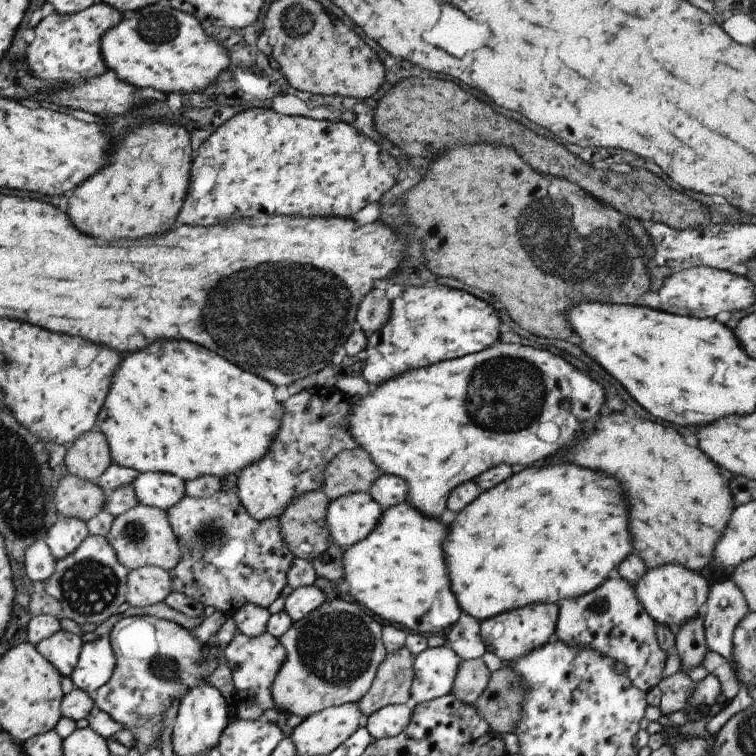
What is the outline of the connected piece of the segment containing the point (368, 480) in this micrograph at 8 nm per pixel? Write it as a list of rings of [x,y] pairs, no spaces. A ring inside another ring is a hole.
[[[344,449],[327,464],[319,490],[333,501],[350,493],[368,492],[379,476],[379,470],[362,449]]]

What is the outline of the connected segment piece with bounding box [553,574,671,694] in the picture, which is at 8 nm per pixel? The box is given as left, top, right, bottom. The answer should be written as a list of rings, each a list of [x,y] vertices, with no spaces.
[[[614,574],[589,593],[575,599],[561,600],[557,604],[558,616],[553,639],[571,647],[591,649],[622,663],[630,684],[646,694],[662,680],[664,661],[671,652],[663,651],[658,646],[656,623],[639,605],[633,590],[627,578]]]

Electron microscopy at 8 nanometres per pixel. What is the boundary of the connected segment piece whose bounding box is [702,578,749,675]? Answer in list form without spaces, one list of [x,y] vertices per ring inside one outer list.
[[[730,579],[715,580],[702,607],[704,642],[707,651],[719,654],[736,672],[732,656],[735,626],[749,613],[741,592]]]

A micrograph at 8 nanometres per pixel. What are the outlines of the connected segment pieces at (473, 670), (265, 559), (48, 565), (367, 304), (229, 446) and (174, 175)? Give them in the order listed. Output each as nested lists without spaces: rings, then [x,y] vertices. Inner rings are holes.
[[[480,659],[461,661],[456,669],[450,696],[458,702],[473,706],[486,688],[490,674]]]
[[[219,490],[208,498],[184,495],[165,511],[165,515],[180,551],[179,561],[174,568],[167,571],[173,593],[183,594],[200,603],[203,608],[210,606],[211,609],[229,616],[246,603],[267,609],[286,586],[285,574],[294,557],[280,536],[279,520],[269,518],[255,521],[243,509],[234,490]]]
[[[35,540],[27,547],[23,556],[23,569],[31,583],[38,585],[54,574],[55,558],[41,540]]]
[[[371,290],[363,296],[357,310],[357,328],[364,334],[371,334],[383,327],[390,316],[390,302],[383,290]]]
[[[157,340],[157,342],[149,344],[147,348],[141,348],[137,352],[127,354],[117,364],[117,368],[115,368],[115,372],[110,378],[110,388],[105,396],[102,408],[95,418],[93,430],[98,430],[105,438],[108,452],[110,453],[110,460],[118,466],[131,468],[137,473],[148,471],[168,473],[169,475],[176,475],[184,482],[202,475],[215,476],[222,480],[226,476],[234,477],[241,468],[247,467],[249,464],[261,459],[267,453],[270,443],[278,431],[283,415],[281,403],[273,399],[273,390],[274,387],[271,384],[267,384],[265,380],[231,366],[227,360],[223,360],[215,352],[209,352],[209,350],[205,350],[205,348],[197,346],[197,344],[191,344],[191,342],[185,342],[185,340],[167,340],[167,342]]]
[[[147,124],[133,128],[129,136],[123,140],[125,148],[115,148],[111,160],[89,176],[67,195],[69,208],[67,216],[75,224],[75,228],[89,236],[99,236],[105,240],[117,238],[141,238],[157,232],[165,232],[173,226],[175,214],[181,208],[186,196],[189,182],[189,162],[191,162],[191,146],[189,134],[173,124]]]

